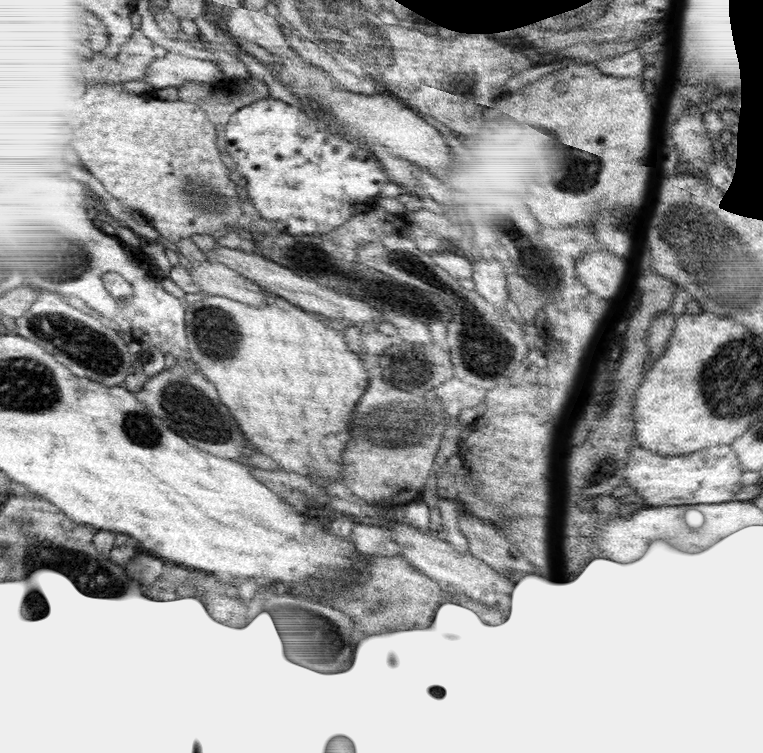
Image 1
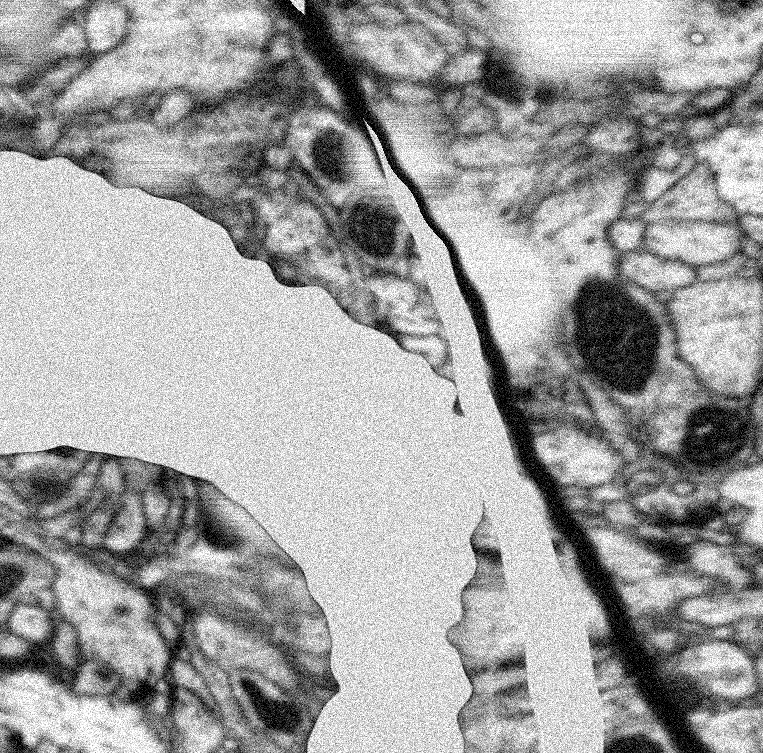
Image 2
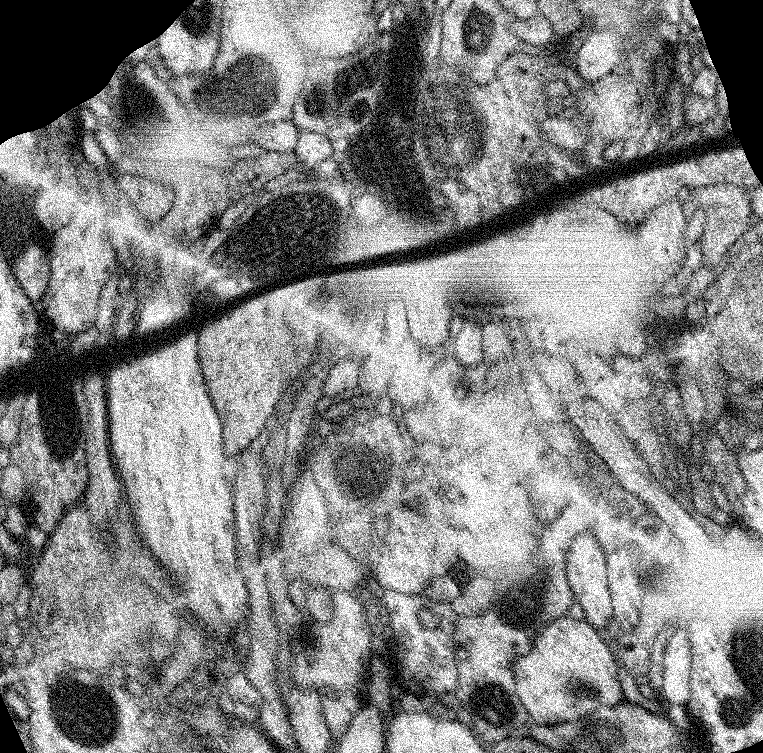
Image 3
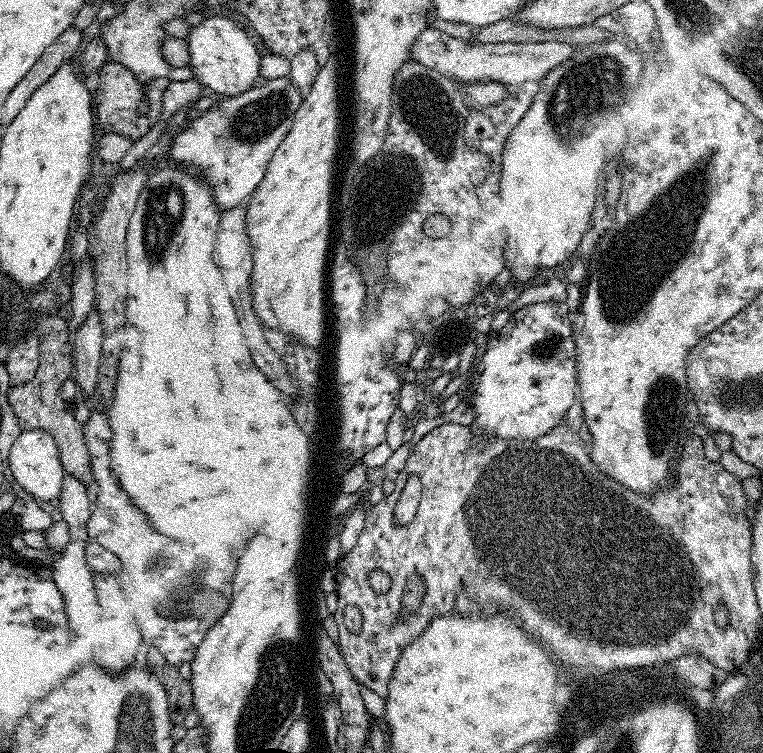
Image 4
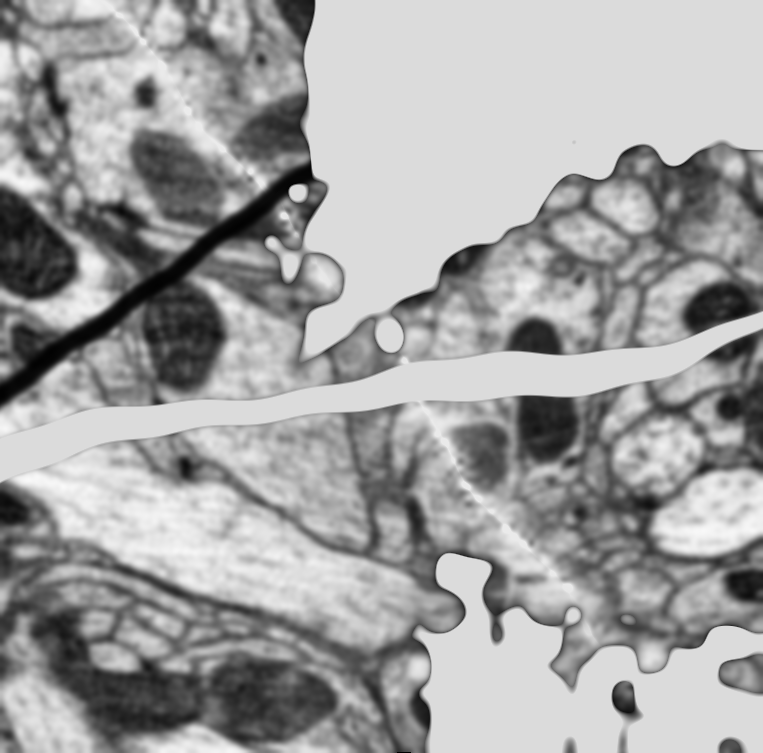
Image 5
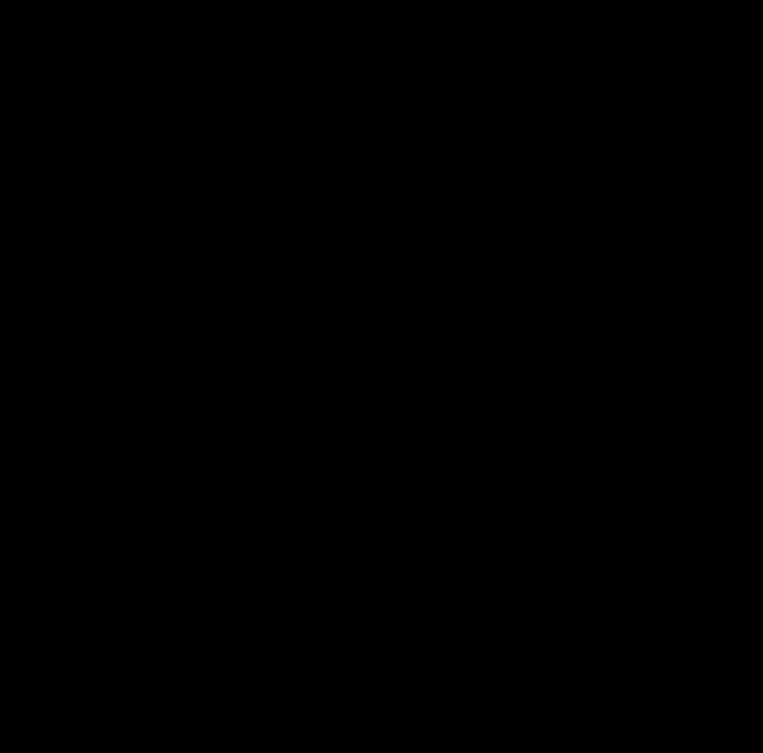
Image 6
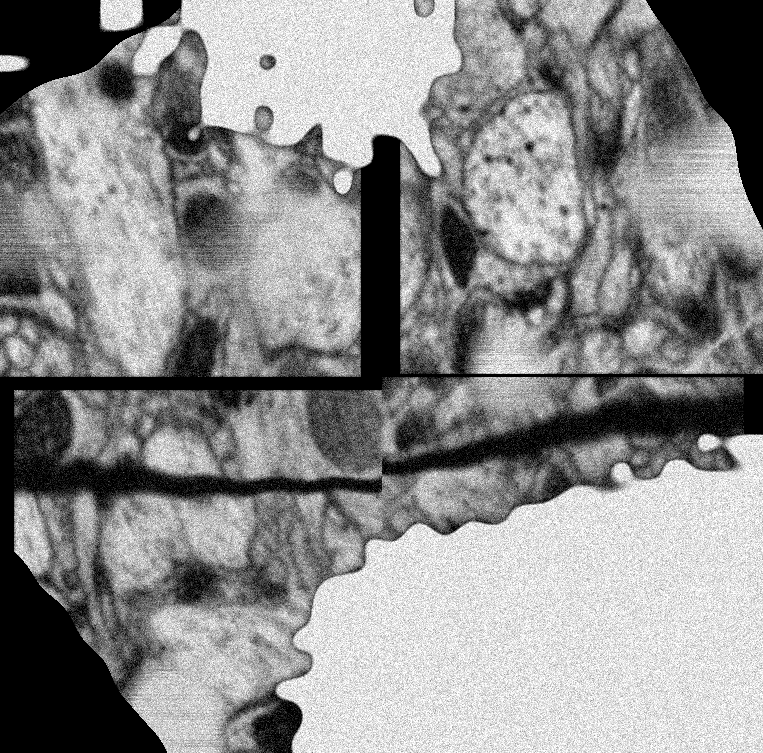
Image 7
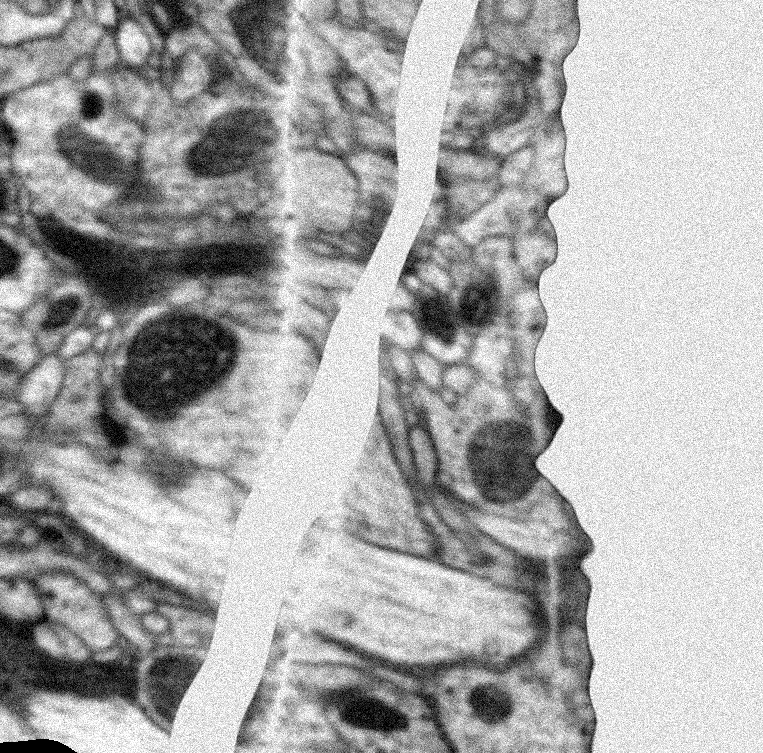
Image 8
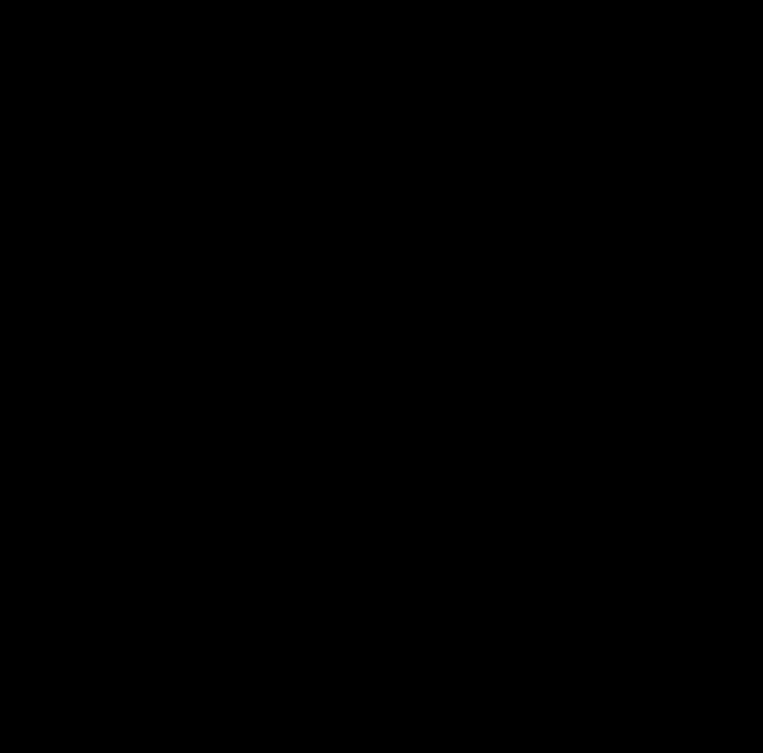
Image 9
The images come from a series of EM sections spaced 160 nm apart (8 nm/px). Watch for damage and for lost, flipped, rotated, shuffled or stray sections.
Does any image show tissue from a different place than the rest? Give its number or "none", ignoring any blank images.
4

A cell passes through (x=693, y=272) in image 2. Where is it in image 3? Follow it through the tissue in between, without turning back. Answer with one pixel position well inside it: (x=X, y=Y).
(x=587, y=577)

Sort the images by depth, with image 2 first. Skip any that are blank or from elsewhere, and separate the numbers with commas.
2, 3, 8, 5, 1, 7

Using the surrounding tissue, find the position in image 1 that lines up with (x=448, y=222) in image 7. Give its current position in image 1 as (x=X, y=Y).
(x=287, y=257)

